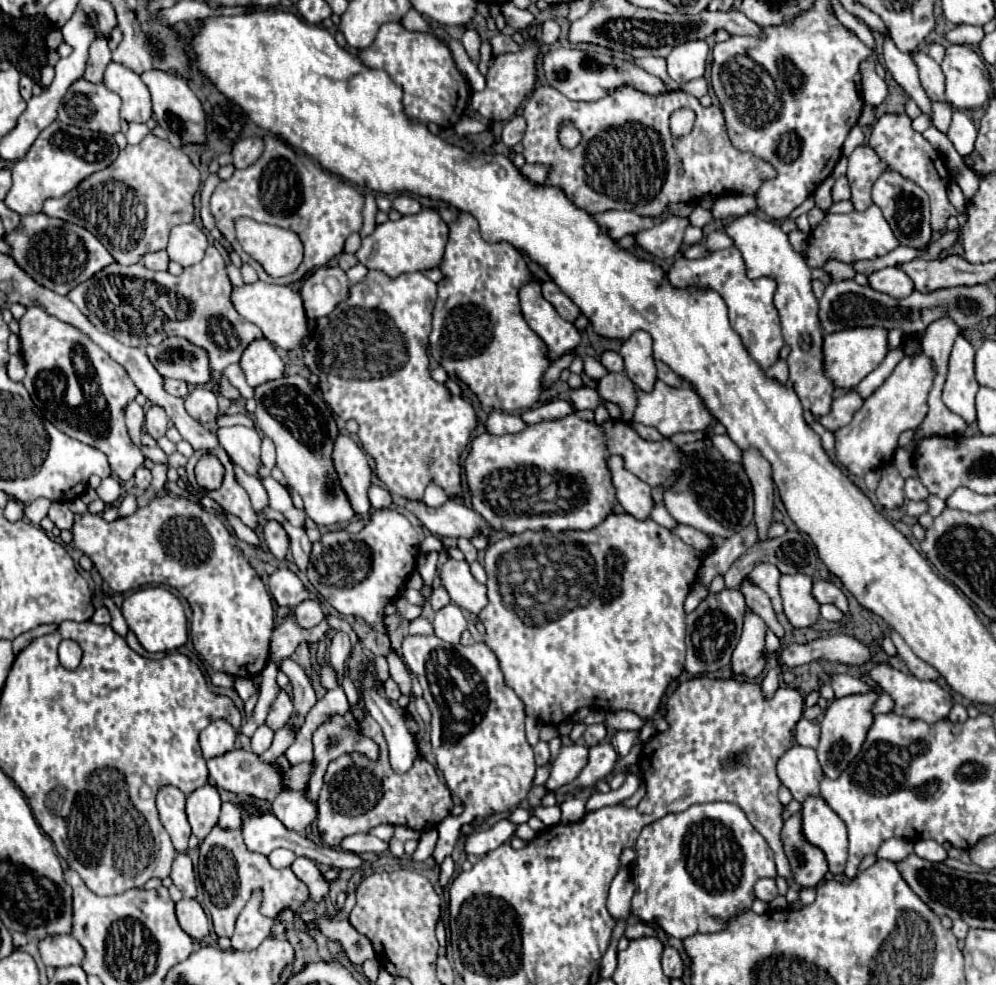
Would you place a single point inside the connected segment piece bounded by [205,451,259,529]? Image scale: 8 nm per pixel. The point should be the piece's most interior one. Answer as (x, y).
(230, 495)

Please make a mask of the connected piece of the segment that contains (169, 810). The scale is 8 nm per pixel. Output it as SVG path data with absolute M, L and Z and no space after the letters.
M163 787L157 795L157 809L175 849L185 853L187 841L191 837L191 825L185 815L185 795L177 787Z

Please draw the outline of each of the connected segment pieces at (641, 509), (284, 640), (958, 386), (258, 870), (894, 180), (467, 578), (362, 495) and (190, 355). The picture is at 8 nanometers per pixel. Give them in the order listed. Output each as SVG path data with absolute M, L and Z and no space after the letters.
M611 457L609 469L613 473L613 483L617 487L617 501L621 503L621 507L639 521L647 519L653 507L651 487L643 483L639 477L635 477L633 473L629 473L623 467L621 457Z
M294 615L275 628L271 637L271 651L273 651L273 661L279 665L283 659L290 657L301 641L307 643L317 643L321 637L327 635L329 623L321 621L321 625L315 625L311 629L301 629Z
M959 335L951 351L947 381L943 389L943 403L967 423L975 421L975 395L979 391L979 383L975 381L973 373L973 357L973 345Z
M213 827L213 831L201 841L199 845L199 879L203 885L203 897L211 899L207 903L207 913L213 919L213 929L219 937L231 937L235 929L235 919L239 911L245 907L245 903L251 897L251 891L255 887L263 889L263 915L277 917L283 909L299 911L303 903L309 899L307 885L299 881L291 869L273 869L265 855L247 851L241 829L229 831Z
M885 169L881 177L873 185L873 203L881 207L885 221L889 223L897 241L905 247L925 249L931 241L931 227L929 227L929 197L927 193L917 187L913 181L901 177L899 173Z
M447 559L441 569L441 579L451 601L461 609L479 615L479 611L487 605L487 587L471 575L467 561Z
M339 435L335 441L333 463L339 473L339 481L351 501L351 507L357 515L365 517L371 511L367 491L371 487L373 477L365 451L351 437Z
M167 337L157 347L149 345L147 355L163 377L183 379L189 385L207 385L211 381L207 351L195 347L187 339Z

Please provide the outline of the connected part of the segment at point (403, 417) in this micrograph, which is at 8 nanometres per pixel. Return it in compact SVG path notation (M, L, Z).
M369 271L365 281L359 285L351 287L351 295L347 301L343 301L341 305L337 305L337 309L327 315L321 317L317 321L317 325L311 331L309 341L303 345L303 363L311 369L311 373L319 375L319 389L323 393L323 399L329 403L329 407L333 409L333 413L337 417L341 417L343 421L347 419L355 419L359 423L359 441L363 445L363 449L375 459L377 465L377 477L387 485L387 489L393 495L401 495L405 499L423 499L423 491L429 485L429 481L435 481L439 487L445 489L445 493L451 499L459 499L461 493L461 465L459 465L459 455L461 451L469 445L471 441L471 431L477 427L477 415L471 407L469 401L465 401L463 397L451 397L451 393L445 389L445 385L435 383L429 375L429 361L427 361L427 343L429 343L429 333L431 333L431 317L433 317L433 307L435 307L435 299L437 299L437 285L423 273L405 273L399 275L397 279L391 279L389 275L385 275L383 271Z

